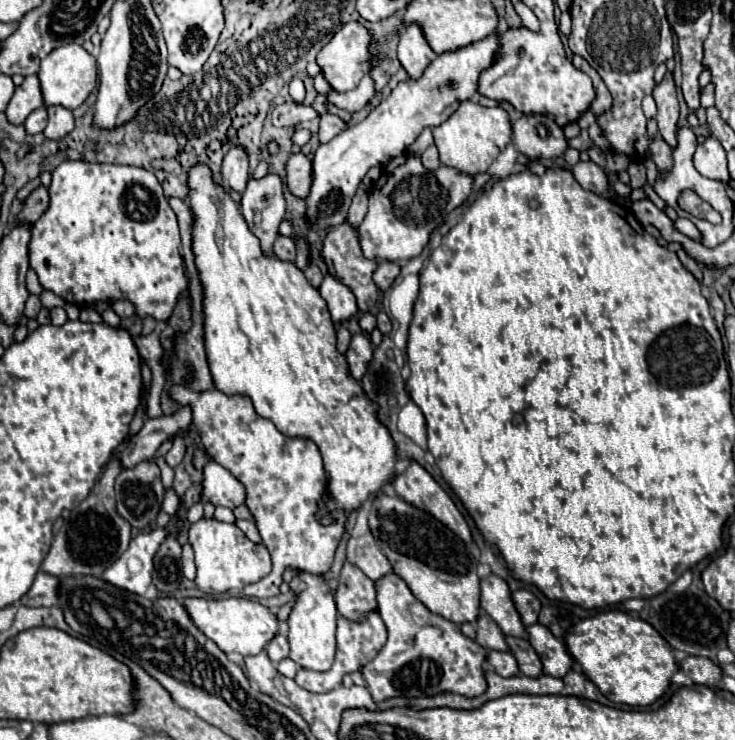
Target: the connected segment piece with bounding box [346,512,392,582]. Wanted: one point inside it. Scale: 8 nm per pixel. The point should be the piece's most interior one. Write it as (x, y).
(362, 550)

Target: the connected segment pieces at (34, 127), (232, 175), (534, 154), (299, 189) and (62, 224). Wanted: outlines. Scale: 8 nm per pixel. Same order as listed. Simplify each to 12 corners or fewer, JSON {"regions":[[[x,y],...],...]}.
{"regions":[[[46,108],[34,110],[26,120],[26,132],[38,134],[46,128]],[[238,146],[222,162],[222,178],[236,192],[248,182],[248,158]],[[548,114],[520,116],[514,146],[528,158],[558,158],[568,150]],[[300,152],[286,162],[288,190],[304,198],[312,164]],[[68,160],[30,268],[158,324],[186,288],[154,172]]]}

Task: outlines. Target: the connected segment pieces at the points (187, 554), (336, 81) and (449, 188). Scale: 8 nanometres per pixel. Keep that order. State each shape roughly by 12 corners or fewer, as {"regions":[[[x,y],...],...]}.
{"regions":[[[186,544],[182,552],[182,568],[188,580],[194,580],[196,566],[192,548]],[[344,24],[316,62],[338,92],[370,72],[370,34]],[[392,158],[358,226],[368,260],[420,256],[472,176]]]}

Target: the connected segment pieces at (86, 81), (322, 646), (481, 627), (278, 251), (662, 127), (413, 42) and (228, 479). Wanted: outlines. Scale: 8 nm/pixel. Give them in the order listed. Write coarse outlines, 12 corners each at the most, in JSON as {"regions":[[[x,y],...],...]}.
{"regions":[[[78,44],[40,62],[46,106],[74,110],[96,88],[98,68]],[[328,582],[308,584],[288,618],[290,658],[326,672],[336,654],[336,602]],[[486,616],[476,622],[476,642],[486,650],[510,652],[504,632]],[[278,236],[274,256],[296,262],[296,244],[292,238]],[[672,74],[654,88],[658,132],[676,148],[678,98]],[[408,24],[400,34],[398,60],[410,78],[434,60],[422,28]],[[212,460],[204,466],[202,502],[236,508],[244,484]]]}

